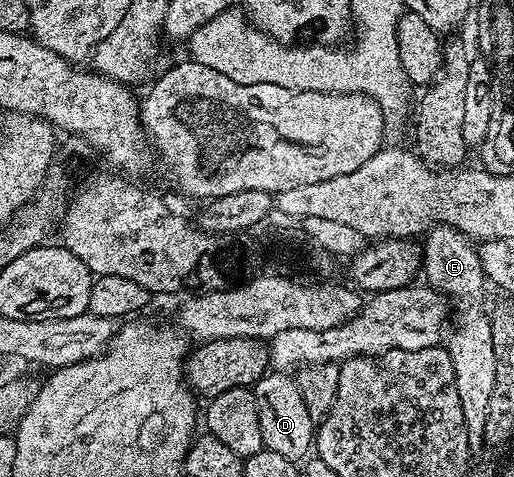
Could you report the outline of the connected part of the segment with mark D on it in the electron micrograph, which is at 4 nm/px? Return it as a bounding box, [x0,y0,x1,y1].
[251,369,314,461]

